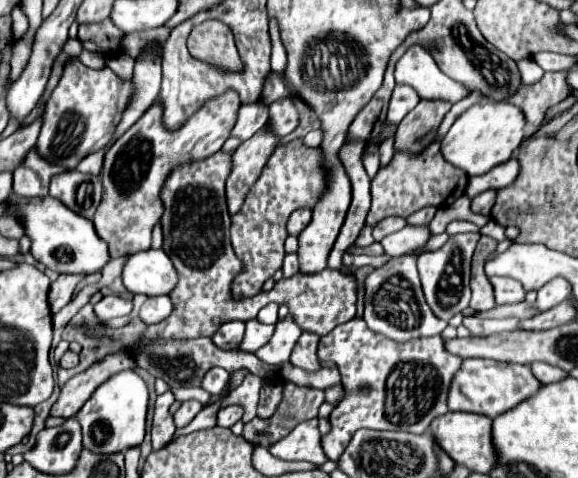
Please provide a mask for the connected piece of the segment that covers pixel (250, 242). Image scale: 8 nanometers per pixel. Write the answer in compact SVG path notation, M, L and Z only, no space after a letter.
M295 139L283 143L273 151L261 177L247 193L243 209L239 215L231 217L231 243L237 257L245 263L243 273L235 279L235 297L253 297L261 291L263 283L281 269L285 257L287 239L287 219L295 209L313 207L325 189L325 169L321 167L321 151L309 149Z

